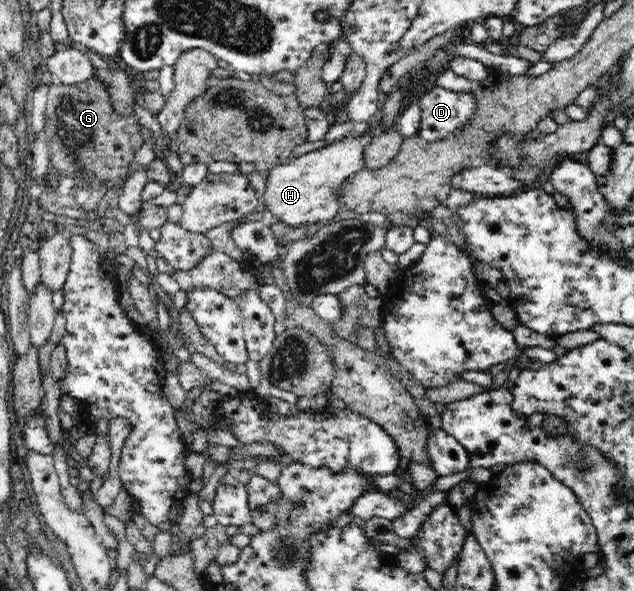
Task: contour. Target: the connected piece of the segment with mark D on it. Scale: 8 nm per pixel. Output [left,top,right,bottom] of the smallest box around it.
[418,86,475,142]

